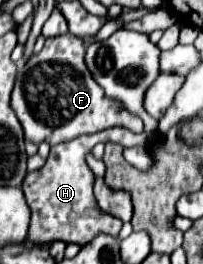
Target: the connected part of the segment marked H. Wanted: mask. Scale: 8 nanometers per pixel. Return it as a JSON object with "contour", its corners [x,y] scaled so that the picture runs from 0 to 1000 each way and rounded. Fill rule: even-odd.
{"contour":[[[527,485],[478,508],[438,515],[389,515],[369,530],[251,553],[232,621],[182,644],[143,652],[123,674],[123,697],[103,705],[133,750],[133,773],[153,788],[153,856],[143,856],[143,894],[123,924],[182,924],[182,932],[251,932],[251,917],[320,917],[320,924],[389,924],[419,932],[488,886],[537,886],[567,894],[586,886],[606,841],[586,826],[557,826],[517,803],[488,795],[468,742],[458,742],[458,652],[438,644],[419,614],[419,583],[458,568],[478,538],[567,538],[596,553],[704,553],[724,561],[744,530],[764,523],[773,500],[695,500],[655,508],[616,485]]]}

